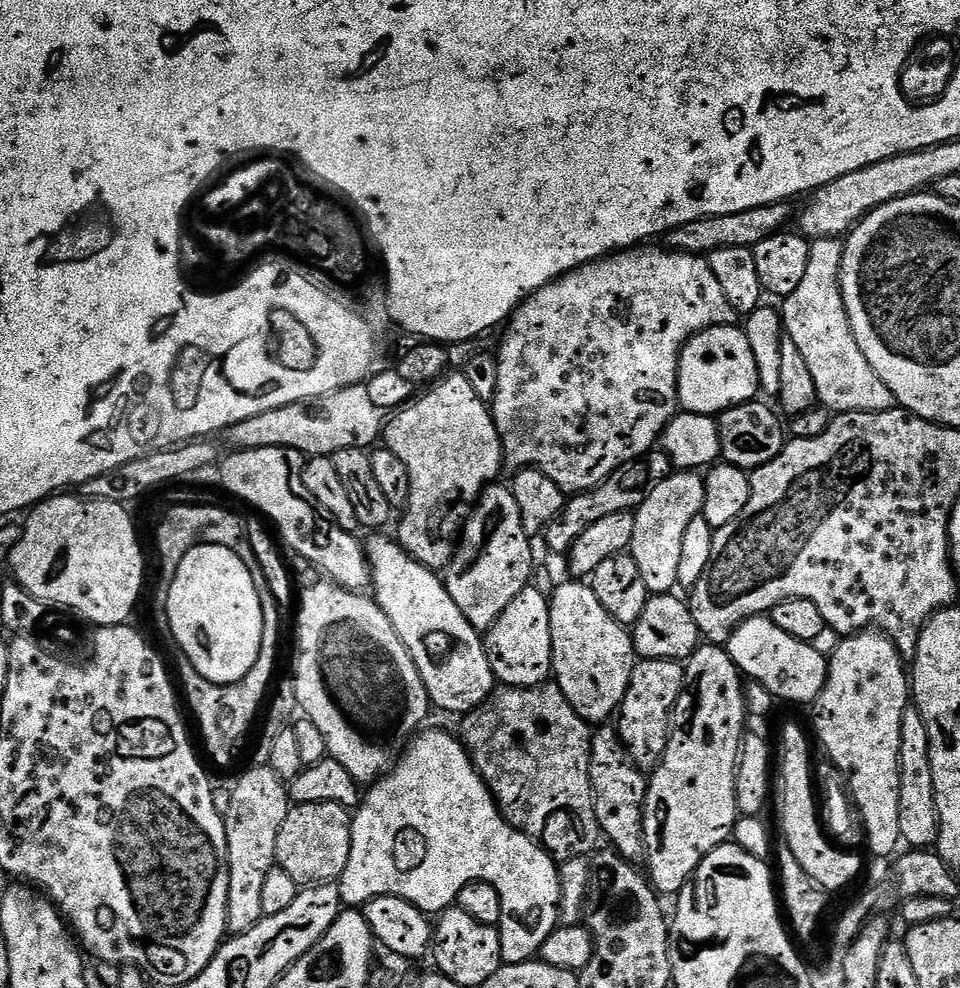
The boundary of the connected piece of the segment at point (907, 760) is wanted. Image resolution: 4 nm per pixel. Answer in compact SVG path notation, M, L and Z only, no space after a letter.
M910 706L902 718L898 810L900 838L909 849L928 850L939 841L940 819L934 798L934 770L930 766L930 730L926 730L926 722L915 706Z

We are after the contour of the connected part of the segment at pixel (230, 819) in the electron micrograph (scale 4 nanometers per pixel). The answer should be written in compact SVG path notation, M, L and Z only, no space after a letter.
M260 767L248 768L237 778L236 785L228 796L228 809L225 807L222 812L226 826L230 874L228 932L232 934L250 930L260 923L264 916L262 885L266 882L266 874L270 874L270 870L277 867L278 830L282 822L286 822L290 807L285 781L280 780L272 768Z

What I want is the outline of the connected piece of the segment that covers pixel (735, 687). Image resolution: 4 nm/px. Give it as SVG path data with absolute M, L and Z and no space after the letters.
M701 643L686 661L684 692L678 698L672 717L672 732L664 757L660 759L648 781L648 797L644 803L644 841L646 867L650 883L657 893L675 897L690 883L698 866L720 844L733 835L736 810L736 766L740 762L742 741L746 735L744 720L749 719L746 684L727 647Z

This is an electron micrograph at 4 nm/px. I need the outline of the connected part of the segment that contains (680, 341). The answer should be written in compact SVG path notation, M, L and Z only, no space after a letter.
M656 246L625 250L596 260L592 264L584 264L573 272L567 272L566 275L551 280L516 307L507 325L508 333L500 340L500 352L495 353L498 362L498 386L490 402L492 420L500 435L504 462L509 469L536 468L553 480L566 494L591 491L612 472L651 451L655 447L654 442L657 443L661 439L664 428L679 409L680 354L689 338L697 332L704 331L705 328L737 323L738 313L734 306L730 306L730 302L726 302L726 294L722 294L722 286L718 286L718 278L714 278L714 270L710 270L704 256L693 256L691 252L679 250L663 252L660 248L652 247Z

